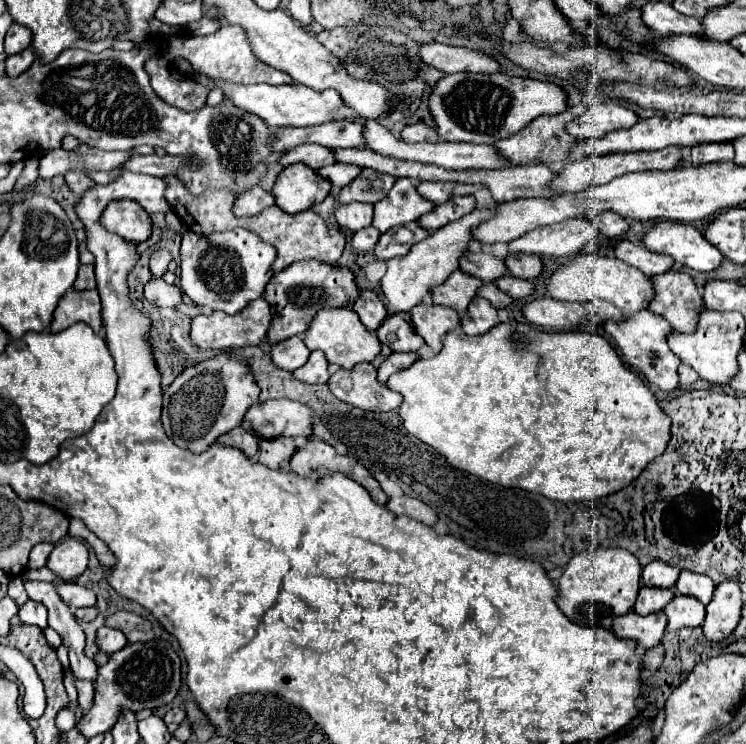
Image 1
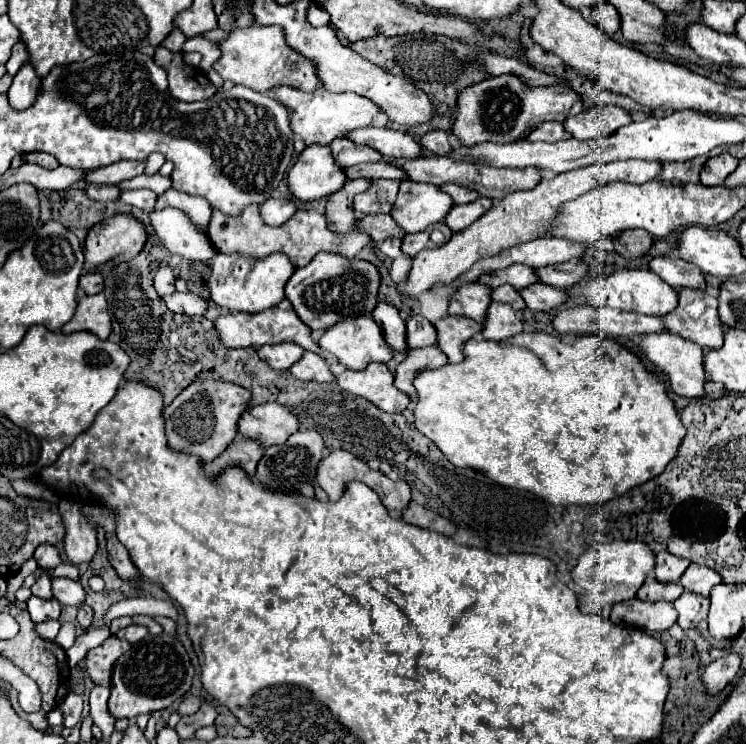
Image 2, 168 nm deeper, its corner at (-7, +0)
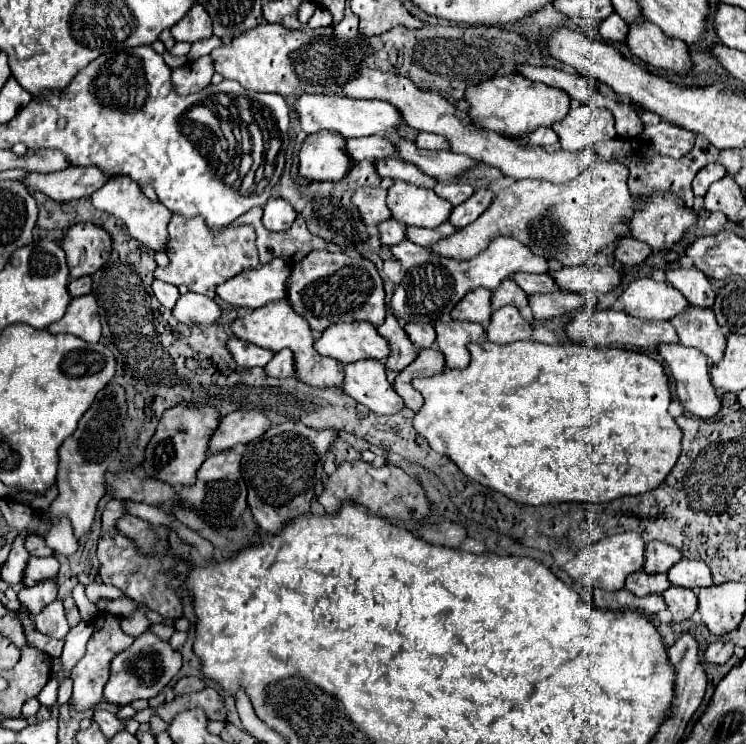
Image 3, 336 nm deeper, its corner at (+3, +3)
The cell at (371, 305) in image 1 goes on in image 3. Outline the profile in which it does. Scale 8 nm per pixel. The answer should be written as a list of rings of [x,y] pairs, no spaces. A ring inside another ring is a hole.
[[[388,313],[386,323],[380,325],[378,329],[380,329],[380,335],[388,339],[390,349],[392,349],[390,357],[386,359],[386,369],[400,373],[418,357],[418,347],[408,339],[406,331],[400,329],[400,325],[392,313]]]

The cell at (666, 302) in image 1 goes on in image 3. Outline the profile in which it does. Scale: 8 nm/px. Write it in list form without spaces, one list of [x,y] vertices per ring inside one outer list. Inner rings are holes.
[[[690,307],[680,317],[674,317],[672,325],[682,345],[700,349],[710,359],[710,363],[718,363],[722,359],[726,335],[722,333],[722,327],[716,323],[710,309]]]

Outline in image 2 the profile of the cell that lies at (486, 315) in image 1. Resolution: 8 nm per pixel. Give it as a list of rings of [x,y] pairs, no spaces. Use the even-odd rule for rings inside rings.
[[[492,302],[486,312],[482,336],[486,340],[506,340],[518,332],[522,332],[522,318],[512,310],[512,306]]]

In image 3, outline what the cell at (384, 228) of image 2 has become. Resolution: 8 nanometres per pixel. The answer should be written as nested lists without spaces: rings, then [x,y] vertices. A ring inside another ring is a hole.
[[[390,219],[378,225],[378,233],[382,237],[382,245],[396,245],[406,239],[406,225],[400,225],[398,221]]]

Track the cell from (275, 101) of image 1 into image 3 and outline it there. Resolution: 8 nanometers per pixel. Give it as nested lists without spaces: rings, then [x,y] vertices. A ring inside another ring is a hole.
[[[300,95],[296,101],[296,113],[300,115],[300,127],[306,133],[316,133],[322,129],[338,131],[344,137],[364,137],[376,133],[396,131],[402,125],[400,111],[384,101],[364,101],[364,99],[350,99],[344,95]]]

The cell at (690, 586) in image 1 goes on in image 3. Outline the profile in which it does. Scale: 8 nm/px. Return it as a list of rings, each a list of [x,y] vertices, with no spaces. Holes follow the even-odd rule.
[[[680,559],[668,571],[668,579],[672,585],[688,587],[688,589],[702,589],[712,585],[708,565],[704,561],[690,561],[690,559]]]

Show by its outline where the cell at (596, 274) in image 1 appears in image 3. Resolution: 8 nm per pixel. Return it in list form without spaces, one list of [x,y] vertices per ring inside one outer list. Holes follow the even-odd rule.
[[[650,277],[630,283],[618,301],[624,305],[628,315],[648,321],[670,321],[690,307],[686,297],[682,297],[682,293],[678,293],[670,283],[658,283]]]

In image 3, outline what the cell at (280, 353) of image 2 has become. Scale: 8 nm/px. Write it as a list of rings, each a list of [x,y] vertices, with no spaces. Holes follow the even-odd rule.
[[[232,337],[228,341],[228,351],[232,353],[232,359],[240,365],[240,367],[264,367],[270,359],[272,359],[272,351],[268,349],[260,349],[252,343],[244,343],[242,339]]]

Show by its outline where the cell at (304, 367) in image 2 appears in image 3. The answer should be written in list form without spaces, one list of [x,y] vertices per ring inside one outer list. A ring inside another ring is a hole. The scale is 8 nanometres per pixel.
[[[282,349],[278,353],[274,353],[272,361],[264,367],[264,371],[272,377],[294,377],[294,359],[292,359],[292,351]]]

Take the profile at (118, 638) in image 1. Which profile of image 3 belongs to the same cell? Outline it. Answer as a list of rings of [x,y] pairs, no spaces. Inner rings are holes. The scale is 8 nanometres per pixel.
[[[136,609],[132,615],[122,617],[122,629],[124,629],[124,633],[128,633],[132,637],[142,635],[148,627],[150,627],[150,621],[142,609]]]

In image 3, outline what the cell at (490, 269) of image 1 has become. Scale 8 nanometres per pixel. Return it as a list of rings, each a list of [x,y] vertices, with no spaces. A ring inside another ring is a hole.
[[[516,273],[512,277],[528,295],[532,293],[554,293],[560,291],[560,287],[556,285],[556,281],[552,281],[552,277],[548,273],[544,275],[530,275],[530,273]]]

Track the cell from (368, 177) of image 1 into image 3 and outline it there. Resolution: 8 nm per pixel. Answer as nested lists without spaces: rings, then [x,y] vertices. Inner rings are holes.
[[[360,187],[354,193],[352,201],[360,209],[362,219],[366,223],[366,227],[370,227],[370,229],[380,225],[380,221],[392,219],[390,209],[386,207],[386,191],[380,187]]]

